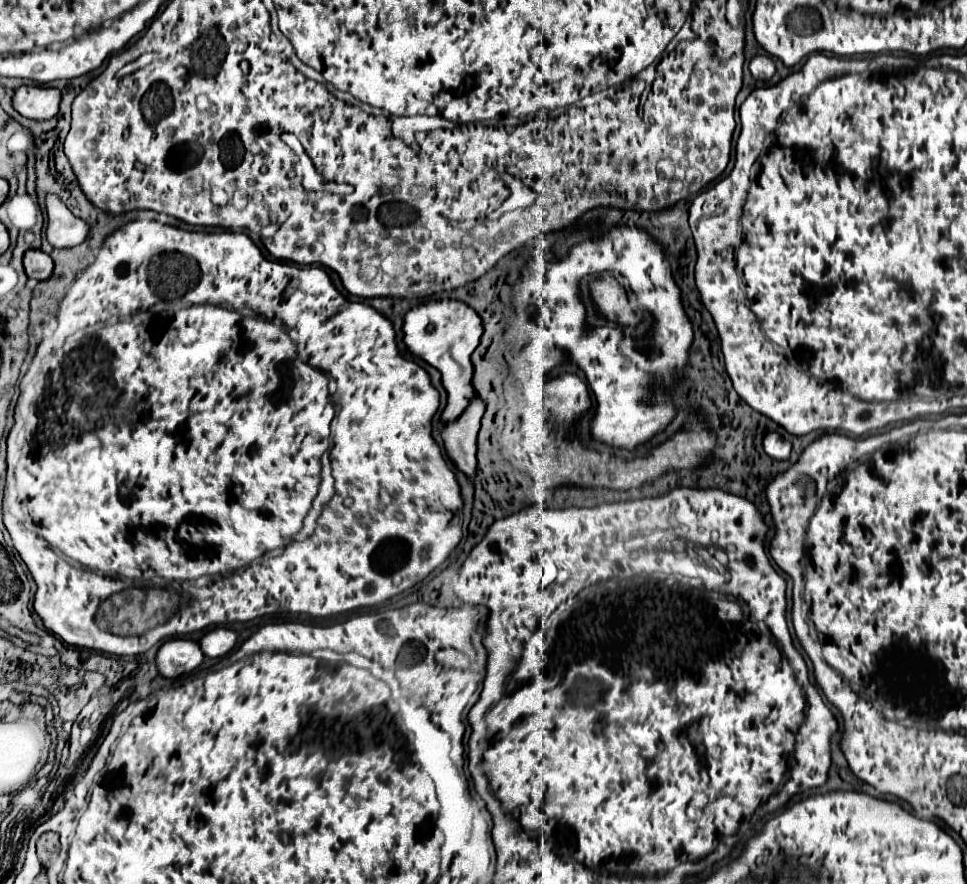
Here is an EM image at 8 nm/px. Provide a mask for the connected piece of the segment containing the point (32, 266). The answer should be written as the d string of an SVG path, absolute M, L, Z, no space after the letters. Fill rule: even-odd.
M26 251L26 255L24 255L24 269L26 269L26 275L30 279L48 281L52 277L54 263L44 251Z

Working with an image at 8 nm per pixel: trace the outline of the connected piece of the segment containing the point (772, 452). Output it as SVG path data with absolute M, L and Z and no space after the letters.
M770 433L766 435L766 453L772 457L772 459L778 459L778 461L786 461L790 457L790 449L792 449L792 443L788 439L784 439L782 435L778 433Z

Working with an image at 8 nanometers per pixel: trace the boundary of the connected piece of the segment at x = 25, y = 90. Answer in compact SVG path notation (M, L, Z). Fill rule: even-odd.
M24 85L14 93L14 109L28 119L52 119L60 111L62 93L56 87Z

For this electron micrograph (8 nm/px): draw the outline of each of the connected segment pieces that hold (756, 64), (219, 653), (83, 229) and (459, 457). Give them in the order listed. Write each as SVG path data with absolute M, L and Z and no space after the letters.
M758 55L750 61L750 73L754 75L754 79L760 79L760 81L768 81L774 77L776 73L776 65L770 57L766 55Z
M218 627L218 629L208 631L200 639L200 647L202 647L204 655L208 655L208 657L224 657L224 655L228 655L232 651L236 641L238 641L238 633L236 631Z
M48 213L48 225L46 225L46 237L54 247L76 247L86 241L90 235L90 223L84 219L50 219Z
M476 397L454 423L448 423L442 429L446 457L468 479L474 479L476 475L476 435L480 429L482 413L484 413L484 403Z

